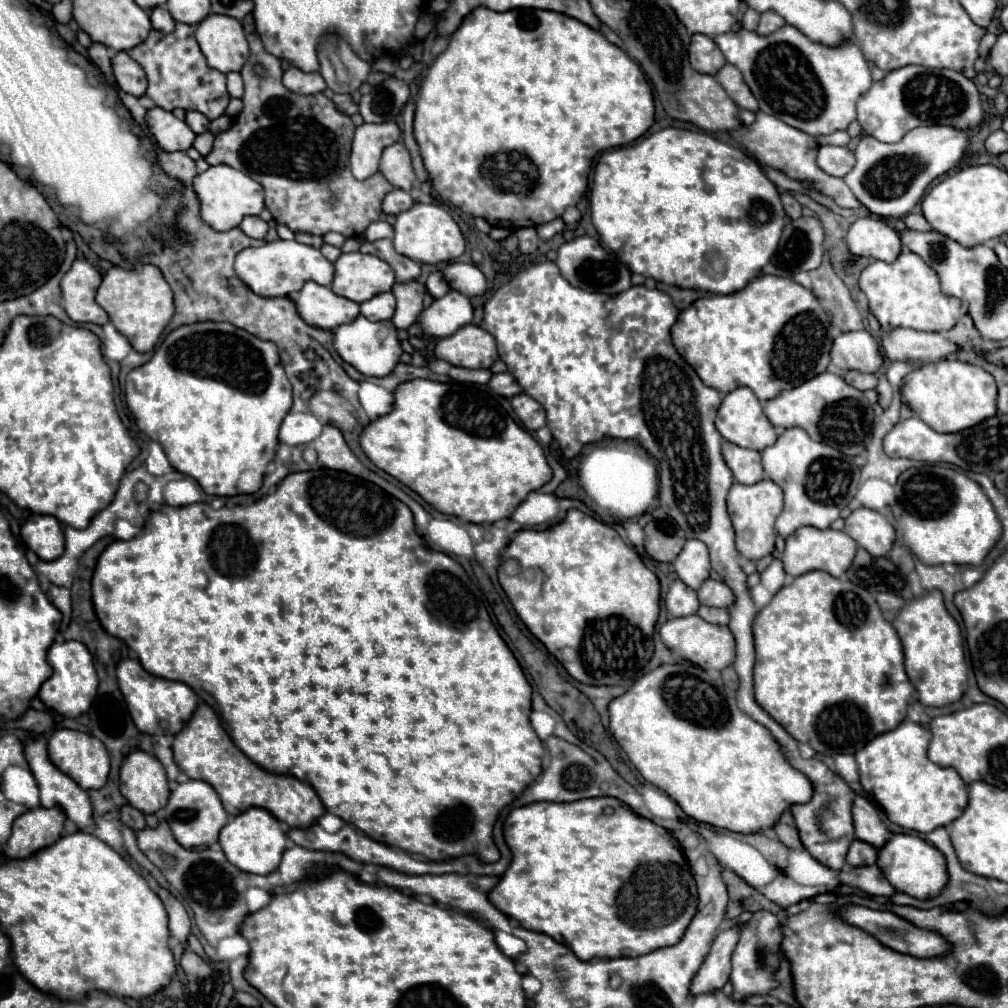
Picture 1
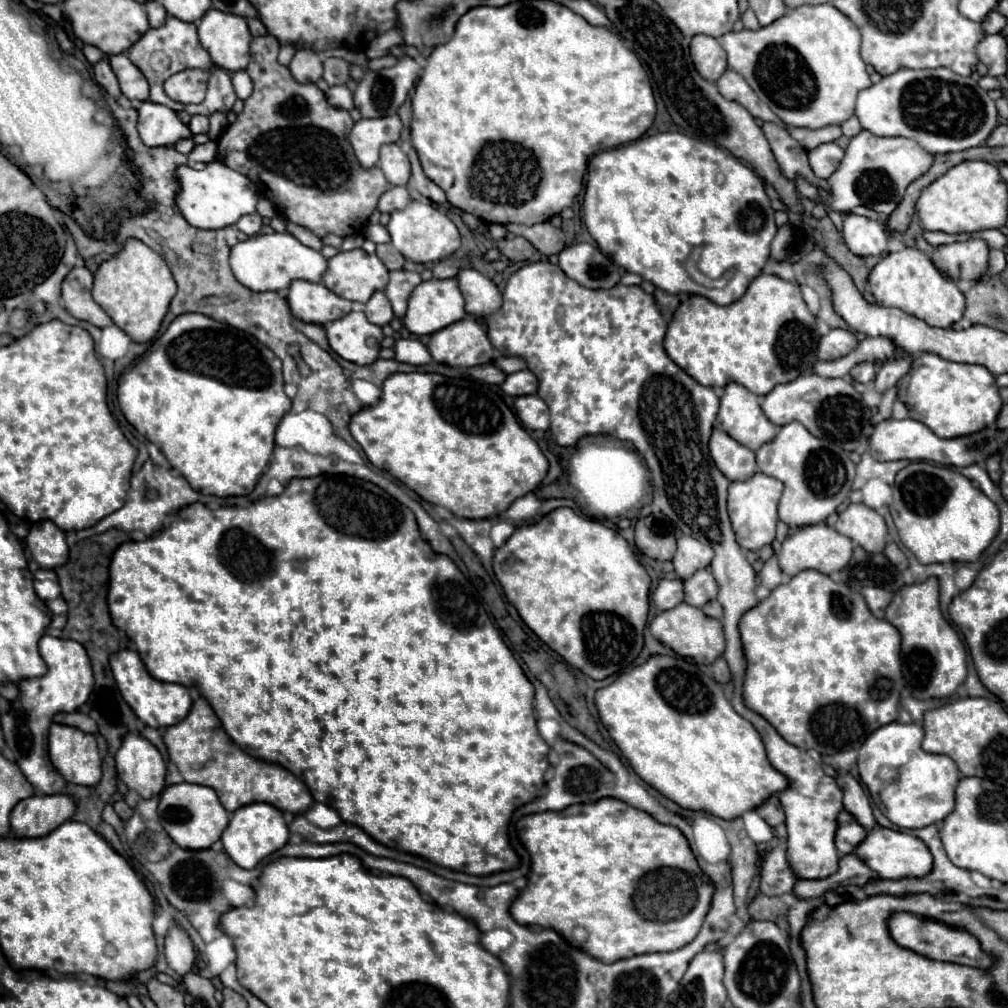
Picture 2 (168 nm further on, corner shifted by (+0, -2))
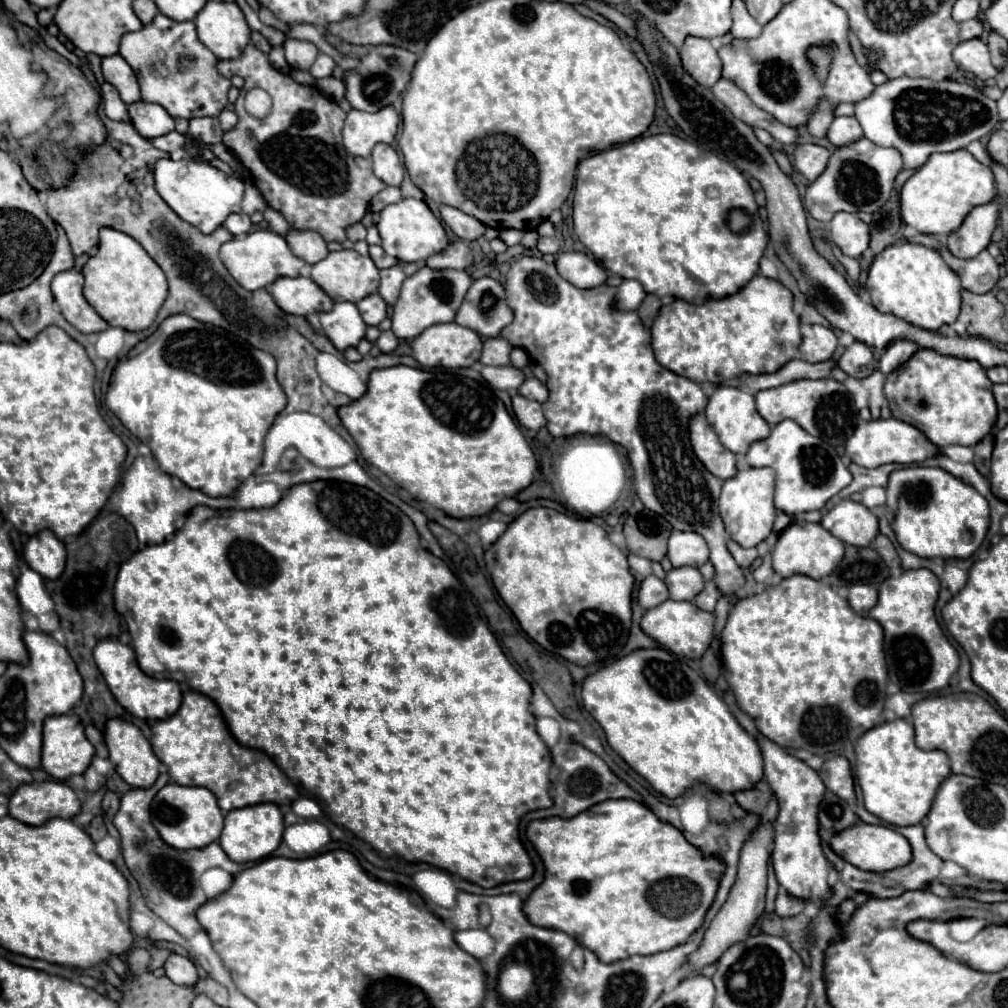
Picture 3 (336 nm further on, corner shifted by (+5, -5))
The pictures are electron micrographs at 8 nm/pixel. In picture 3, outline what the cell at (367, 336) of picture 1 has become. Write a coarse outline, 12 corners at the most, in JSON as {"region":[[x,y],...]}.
{"region":[[334,303],[318,317],[340,351],[356,347],[366,333],[358,307]]}

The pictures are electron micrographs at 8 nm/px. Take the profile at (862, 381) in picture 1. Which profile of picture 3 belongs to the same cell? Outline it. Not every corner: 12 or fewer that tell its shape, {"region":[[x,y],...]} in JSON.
{"region":[[862,341],[846,347],[838,367],[856,379],[874,371],[872,349]]}

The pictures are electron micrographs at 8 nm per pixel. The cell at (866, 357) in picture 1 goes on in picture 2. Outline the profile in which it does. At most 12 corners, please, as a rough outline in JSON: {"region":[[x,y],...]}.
{"region":[[835,328],[821,336],[817,354],[823,362],[855,350],[851,330]]}

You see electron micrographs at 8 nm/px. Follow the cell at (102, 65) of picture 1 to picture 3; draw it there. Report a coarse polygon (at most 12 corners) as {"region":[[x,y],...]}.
{"region":[[110,83],[102,85],[104,113],[114,121],[130,121],[126,103]]}

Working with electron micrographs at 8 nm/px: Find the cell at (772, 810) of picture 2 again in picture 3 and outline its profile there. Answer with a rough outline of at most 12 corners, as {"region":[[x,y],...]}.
{"region":[[768,781],[736,791],[736,803],[750,813],[762,813],[770,801]]}

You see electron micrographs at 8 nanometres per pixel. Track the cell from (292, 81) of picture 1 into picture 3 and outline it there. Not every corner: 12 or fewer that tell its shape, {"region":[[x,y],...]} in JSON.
{"region":[[286,39],[284,53],[292,69],[308,71],[318,49],[310,41]]}

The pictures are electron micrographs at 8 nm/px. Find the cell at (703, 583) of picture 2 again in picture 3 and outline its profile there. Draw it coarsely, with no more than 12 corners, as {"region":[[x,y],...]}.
{"region":[[694,567],[666,573],[670,599],[692,601],[704,579]]}

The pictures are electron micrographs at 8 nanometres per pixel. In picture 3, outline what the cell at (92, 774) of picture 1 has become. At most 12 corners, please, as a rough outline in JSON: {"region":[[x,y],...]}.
{"region":[[78,715],[44,721],[42,769],[60,781],[94,757]]}

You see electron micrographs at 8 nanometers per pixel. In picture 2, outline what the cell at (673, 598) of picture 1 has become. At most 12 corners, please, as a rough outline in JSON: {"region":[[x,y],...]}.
{"region":[[659,580],[653,602],[661,612],[685,600],[681,580]]}

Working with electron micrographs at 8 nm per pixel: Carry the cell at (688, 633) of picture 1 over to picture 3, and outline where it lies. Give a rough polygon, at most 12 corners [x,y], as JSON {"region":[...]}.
{"region":[[692,601],[648,609],[642,631],[678,657],[700,659],[714,615]]}

